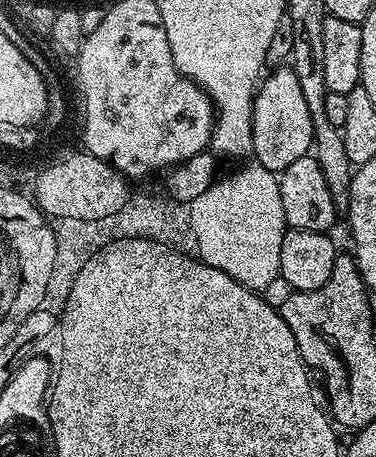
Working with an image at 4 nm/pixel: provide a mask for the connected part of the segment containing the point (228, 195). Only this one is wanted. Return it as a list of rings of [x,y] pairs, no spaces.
[[[257,162],[249,163],[245,168],[230,173],[225,180],[217,179],[204,194],[194,198],[188,204],[188,217],[196,239],[196,248],[209,268],[217,268],[230,274],[230,278],[234,278],[247,288],[264,290],[260,288],[268,288],[272,283],[277,283],[280,275],[282,238],[286,225],[277,173],[264,169]]]

